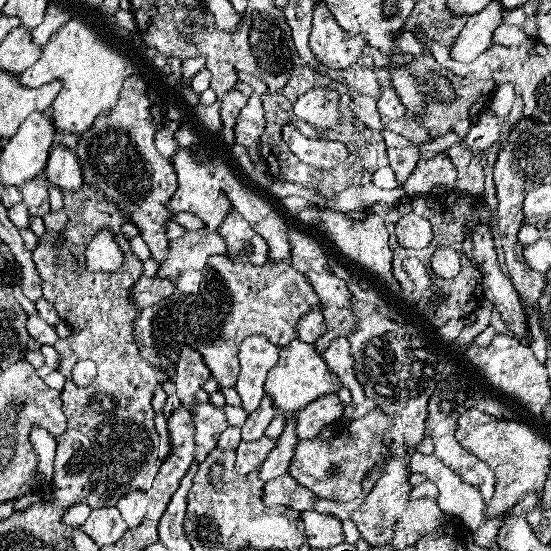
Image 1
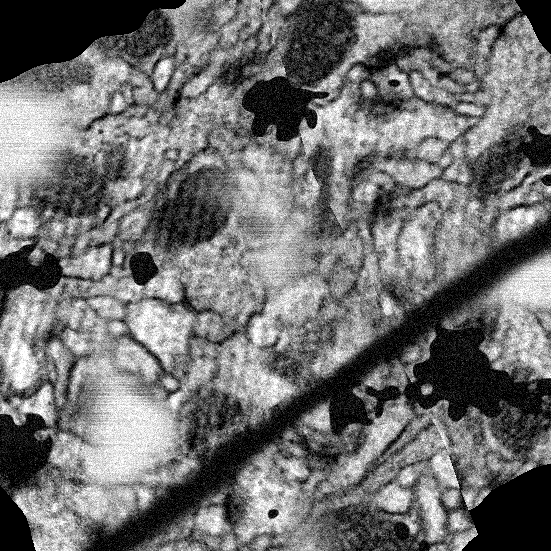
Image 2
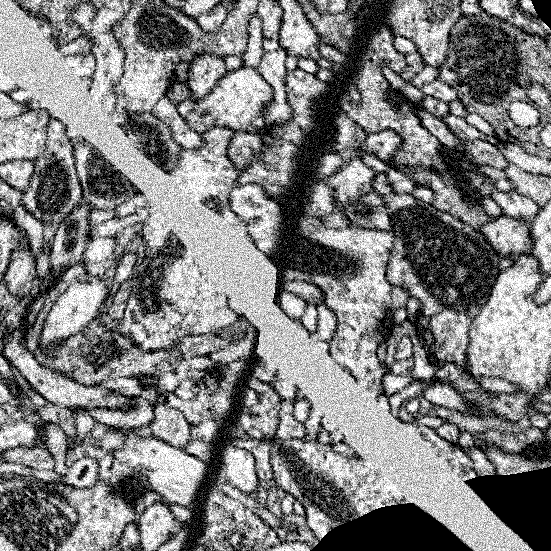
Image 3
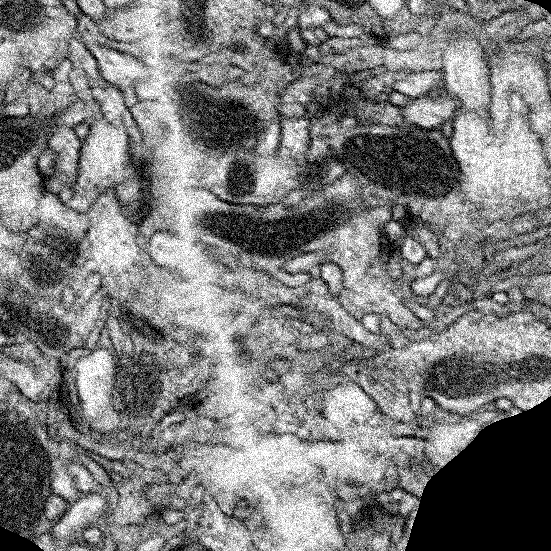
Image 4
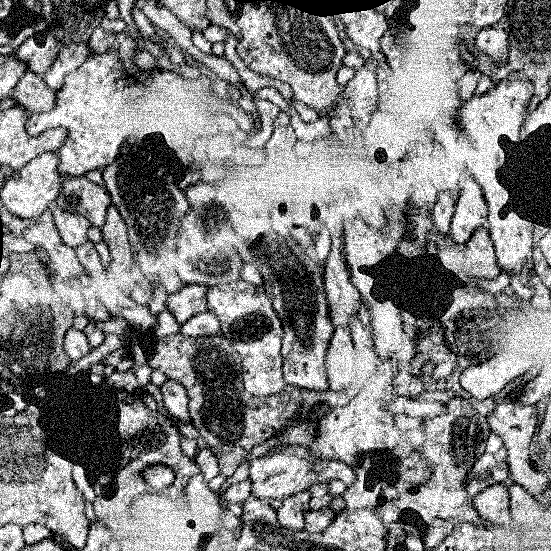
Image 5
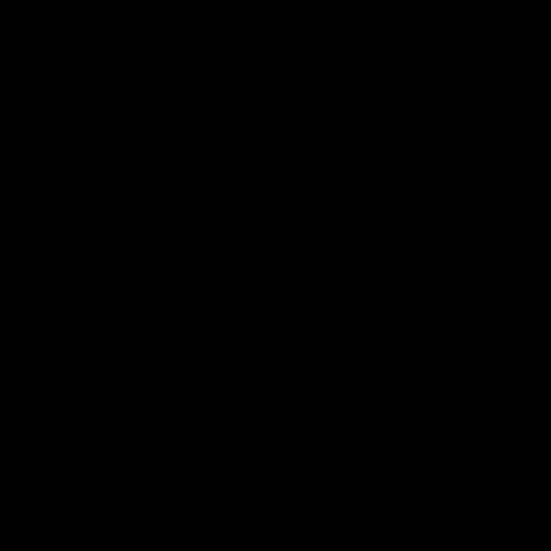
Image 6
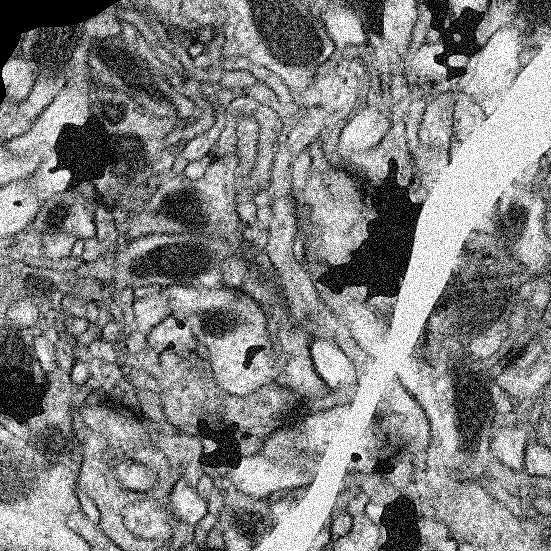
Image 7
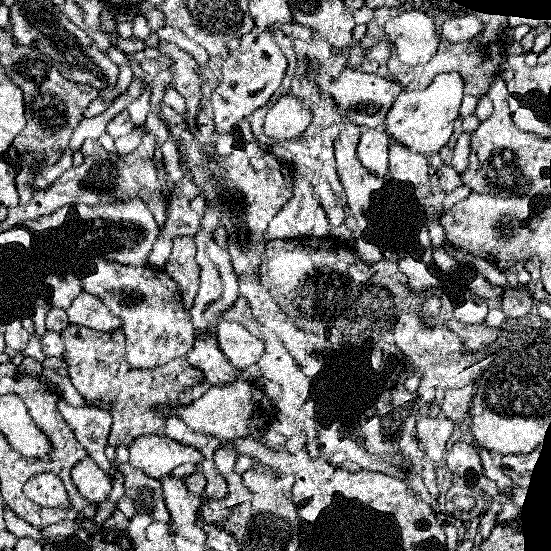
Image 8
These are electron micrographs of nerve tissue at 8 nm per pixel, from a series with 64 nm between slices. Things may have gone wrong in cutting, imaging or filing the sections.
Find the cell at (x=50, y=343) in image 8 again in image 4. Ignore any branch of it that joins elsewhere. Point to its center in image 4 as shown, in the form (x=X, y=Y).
(x=216, y=76)

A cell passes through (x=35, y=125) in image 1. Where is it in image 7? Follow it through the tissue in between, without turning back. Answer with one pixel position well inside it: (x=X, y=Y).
(x=7, y=212)

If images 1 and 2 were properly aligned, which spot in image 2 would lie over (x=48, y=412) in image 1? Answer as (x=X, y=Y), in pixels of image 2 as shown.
(x=87, y=107)

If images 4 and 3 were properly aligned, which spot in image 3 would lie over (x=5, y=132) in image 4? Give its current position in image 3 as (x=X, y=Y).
(x=166, y=19)

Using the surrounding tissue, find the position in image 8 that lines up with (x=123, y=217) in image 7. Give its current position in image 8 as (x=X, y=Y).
(x=47, y=185)

